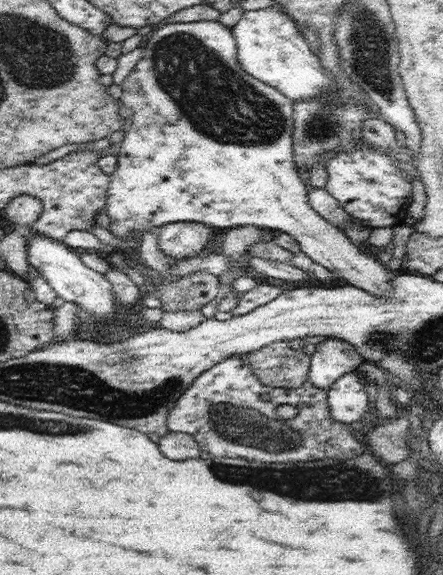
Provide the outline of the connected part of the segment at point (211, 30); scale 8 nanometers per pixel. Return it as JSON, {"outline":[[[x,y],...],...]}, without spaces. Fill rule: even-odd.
{"outline":[[[196,21],[196,23],[170,23],[159,27],[151,33],[146,47],[143,48],[142,56],[138,60],[134,70],[128,69],[130,75],[126,77],[122,87],[121,100],[125,107],[132,109],[131,127],[126,132],[124,141],[120,144],[120,151],[116,157],[117,168],[111,173],[110,185],[107,191],[107,215],[111,220],[110,232],[118,239],[128,241],[140,238],[148,230],[159,230],[167,223],[176,221],[195,221],[205,223],[212,228],[237,228],[243,225],[255,225],[263,228],[269,233],[272,230],[279,230],[293,235],[301,246],[301,250],[316,263],[329,269],[343,284],[362,289],[370,295],[378,298],[386,298],[392,295],[392,284],[388,278],[389,268],[385,261],[378,262],[365,252],[362,252],[357,245],[350,241],[343,230],[332,225],[326,218],[322,217],[310,204],[308,190],[305,181],[298,174],[297,165],[293,161],[293,105],[294,101],[288,99],[284,94],[267,86],[266,83],[254,79],[248,75],[236,59],[238,52],[232,27],[226,27],[218,21]]]}

